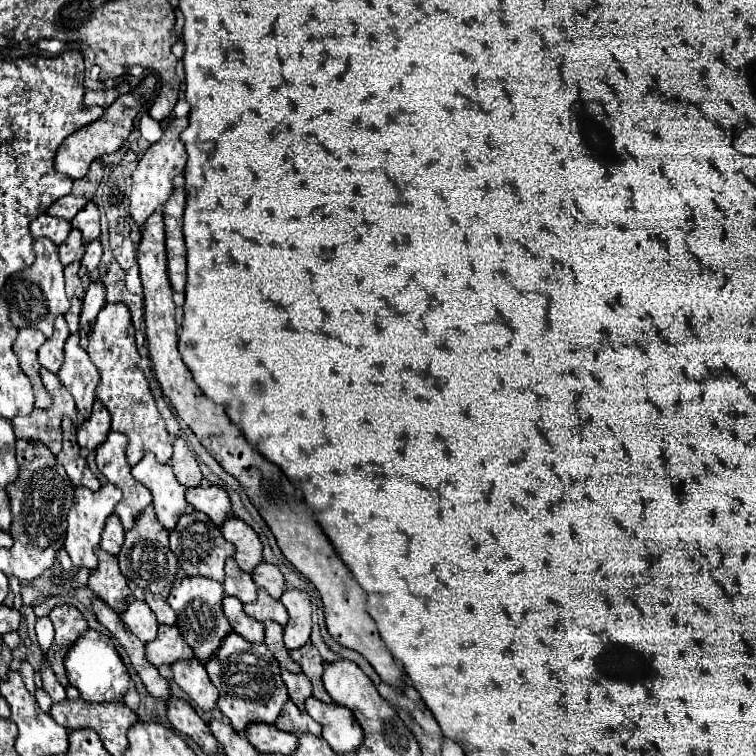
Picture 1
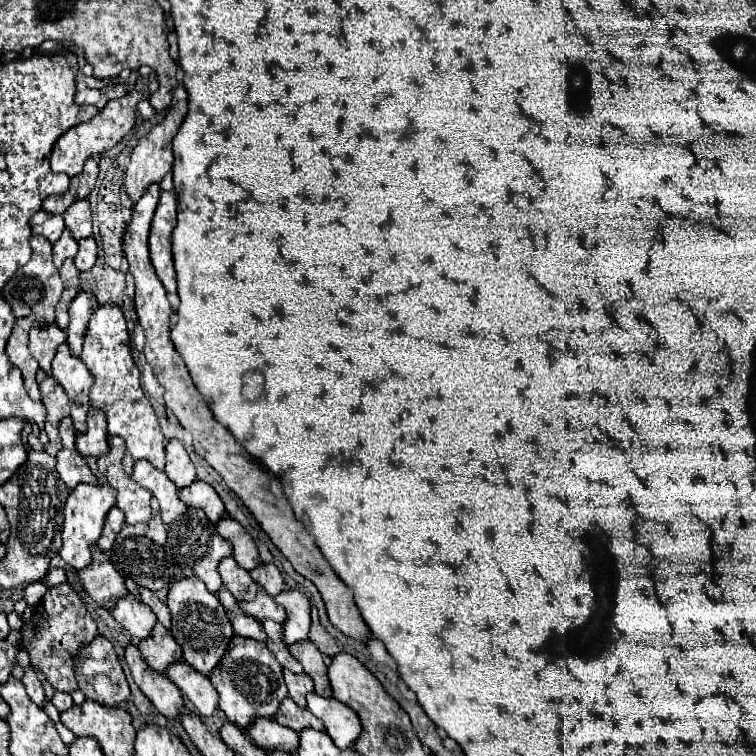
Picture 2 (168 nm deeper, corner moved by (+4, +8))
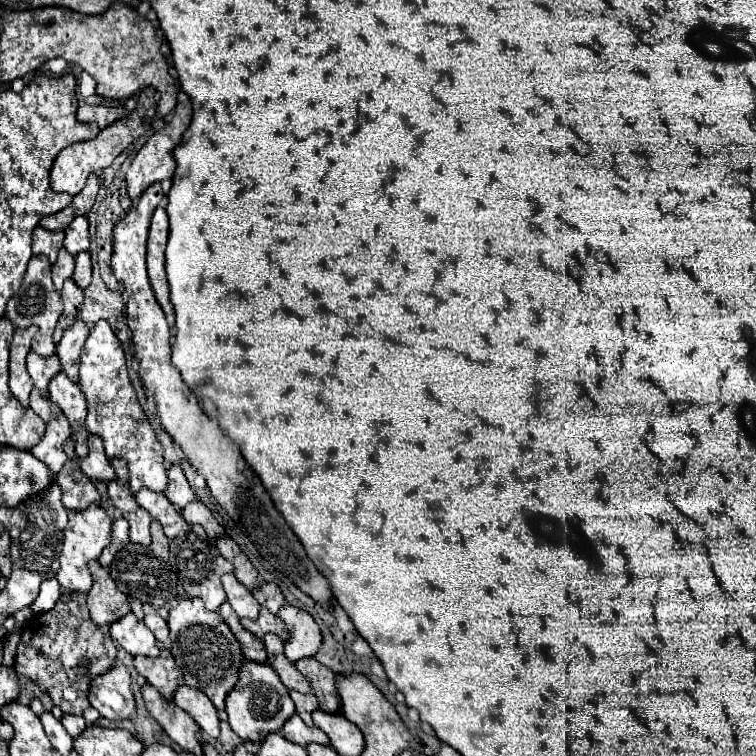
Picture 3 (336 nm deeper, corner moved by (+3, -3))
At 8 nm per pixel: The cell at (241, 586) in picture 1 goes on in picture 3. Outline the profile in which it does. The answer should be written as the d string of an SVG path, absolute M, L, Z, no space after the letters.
M234 573L222 575L222 585L226 591L226 601L232 605L232 609L236 611L238 617L248 617L248 619L256 619L260 605L256 603L256 599L252 597L252 593L236 579Z

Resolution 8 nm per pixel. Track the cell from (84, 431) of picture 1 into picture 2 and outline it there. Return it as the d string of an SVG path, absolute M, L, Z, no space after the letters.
M91 408L89 414L87 414L87 432L77 436L77 450L79 454L83 454L85 458L87 456L93 456L93 458L99 458L103 454L109 452L109 444L107 444L107 422L105 422L105 416L103 412Z

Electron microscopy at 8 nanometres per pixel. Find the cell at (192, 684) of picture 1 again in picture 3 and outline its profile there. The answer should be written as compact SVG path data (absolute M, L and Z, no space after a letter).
M180 685L174 693L174 703L178 707L182 707L200 725L200 729L206 731L206 735L210 735L210 737L220 735L218 711L212 705L212 701L208 701L208 697L204 693L196 691L194 687Z

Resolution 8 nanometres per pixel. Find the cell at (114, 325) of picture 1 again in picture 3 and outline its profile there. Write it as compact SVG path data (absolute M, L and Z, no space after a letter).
M100 319L92 329L82 349L82 363L80 363L80 381L86 401L88 401L88 417L86 427L90 433L96 433L102 437L106 455L122 457L128 463L130 469L130 491L136 493L142 487L148 487L152 491L164 491L168 477L164 467L164 449L142 411L136 391L128 377L126 357L120 339L116 337L114 329L108 321Z

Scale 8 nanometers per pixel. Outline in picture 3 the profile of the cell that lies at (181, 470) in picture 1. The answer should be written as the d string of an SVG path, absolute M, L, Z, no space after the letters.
M178 463L170 465L170 469L168 469L168 489L164 493L176 505L176 509L182 509L196 499L192 487L190 487L186 475L184 475L182 465L178 465Z

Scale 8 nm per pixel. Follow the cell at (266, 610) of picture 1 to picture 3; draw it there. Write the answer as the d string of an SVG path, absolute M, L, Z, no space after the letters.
M260 609L260 615L258 615L258 619L242 619L242 625L244 625L244 629L248 629L250 633L254 633L256 637L264 637L264 635L268 635L268 633L276 633L280 639L288 639L288 631L286 631L286 627L284 627L284 623L278 619L278 615L274 615L274 613L270 613L268 609Z

